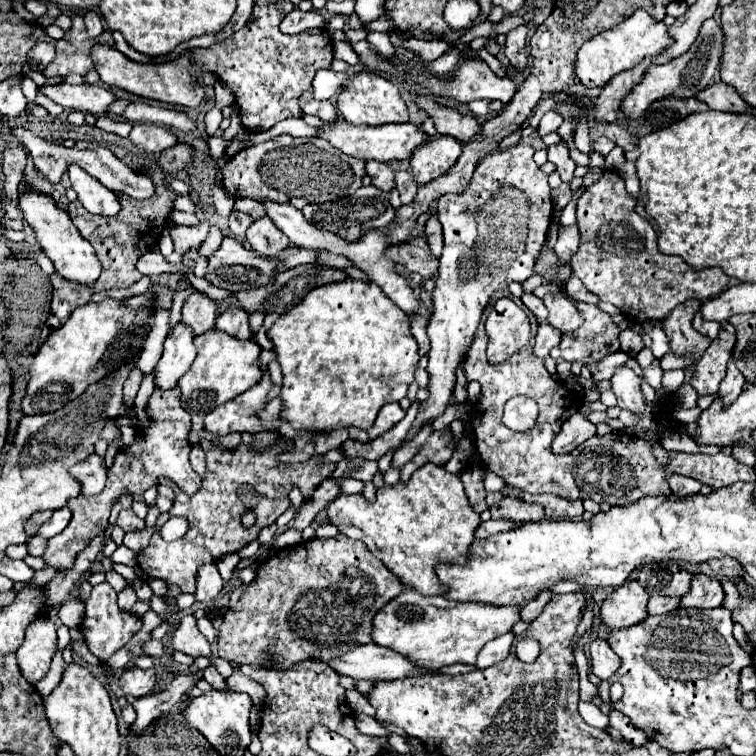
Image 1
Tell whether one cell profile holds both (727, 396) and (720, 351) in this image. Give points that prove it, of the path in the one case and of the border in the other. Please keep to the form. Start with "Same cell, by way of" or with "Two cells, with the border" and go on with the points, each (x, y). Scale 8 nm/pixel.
Two cells, with the border (718, 393), (719, 386), (721, 385), (721, 382), (723, 381), (723, 378), (725, 378), (727, 373), (728, 361), (732, 357)

